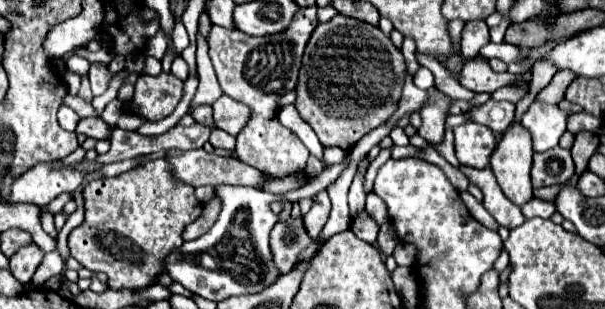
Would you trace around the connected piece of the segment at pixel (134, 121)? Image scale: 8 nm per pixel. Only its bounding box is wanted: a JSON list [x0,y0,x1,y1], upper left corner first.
[117,113,147,131]

